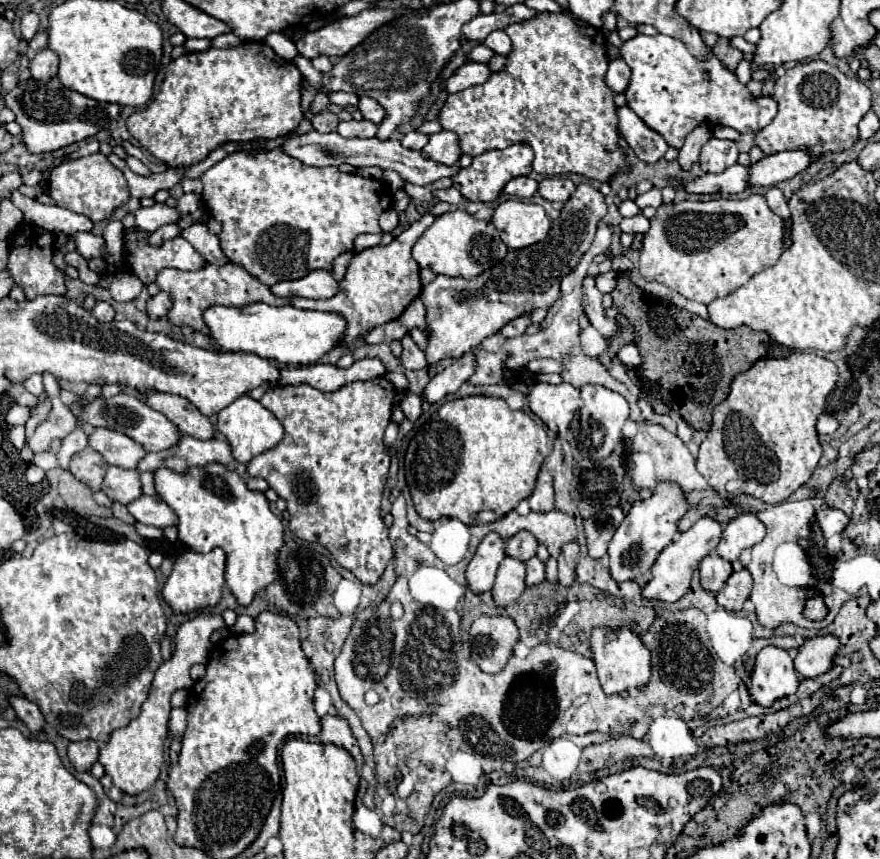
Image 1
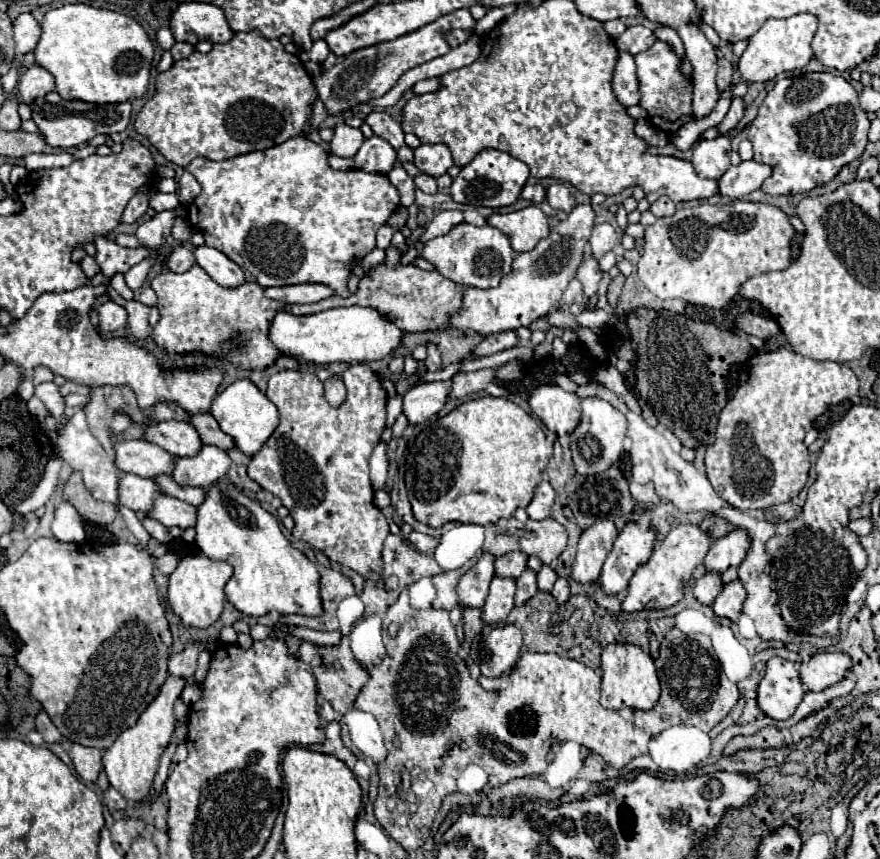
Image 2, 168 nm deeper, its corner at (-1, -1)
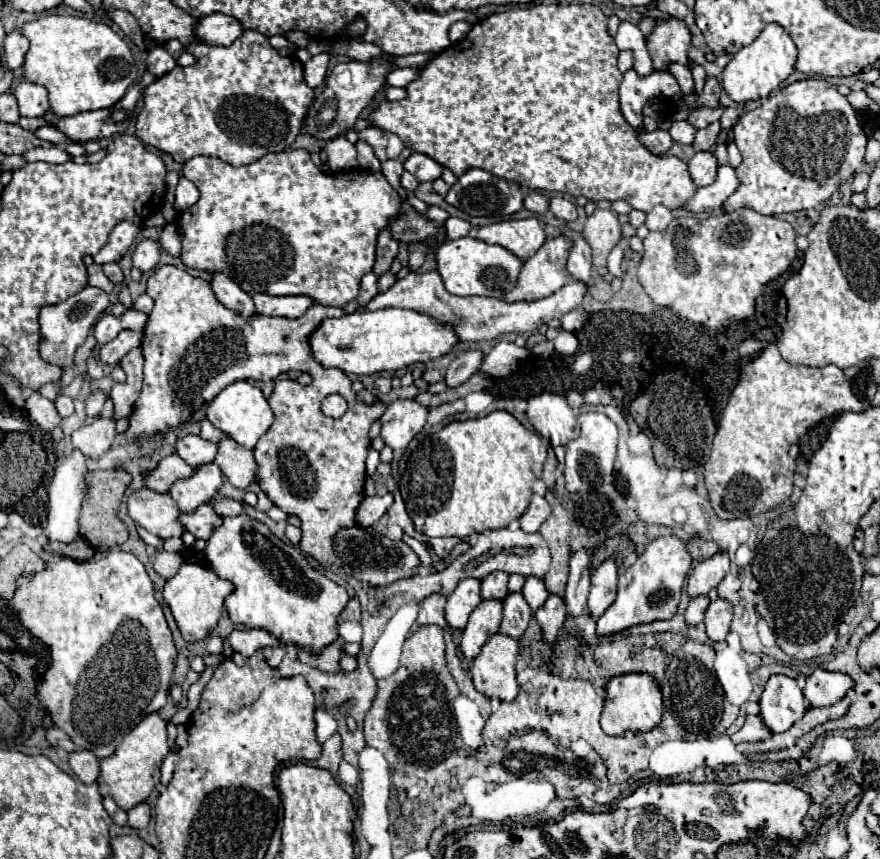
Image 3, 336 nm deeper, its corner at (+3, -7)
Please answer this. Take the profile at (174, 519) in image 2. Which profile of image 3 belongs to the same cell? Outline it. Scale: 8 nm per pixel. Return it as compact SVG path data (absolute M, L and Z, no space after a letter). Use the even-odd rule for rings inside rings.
M205 503L205 505L197 507L197 511L191 513L191 515L181 513L179 521L197 539L209 539L211 533L213 533L213 529L217 529L217 525L221 525L221 515L215 511L215 507L211 503Z

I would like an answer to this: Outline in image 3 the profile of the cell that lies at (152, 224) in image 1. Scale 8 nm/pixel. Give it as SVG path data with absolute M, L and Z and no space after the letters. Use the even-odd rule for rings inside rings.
M143 239L133 253L133 267L147 273L147 271L155 269L157 261L159 261L159 243L151 241L151 239Z

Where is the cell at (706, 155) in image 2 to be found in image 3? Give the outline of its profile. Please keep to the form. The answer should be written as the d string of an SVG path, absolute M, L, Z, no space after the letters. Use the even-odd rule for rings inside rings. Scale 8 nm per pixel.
M699 151L689 161L689 173L697 187L711 185L717 177L717 159L709 151Z

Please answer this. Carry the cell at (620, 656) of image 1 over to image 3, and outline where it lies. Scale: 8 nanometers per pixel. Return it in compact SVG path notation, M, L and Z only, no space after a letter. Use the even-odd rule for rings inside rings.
M629 673L617 675L607 683L607 699L601 713L601 727L607 735L625 735L627 731L645 733L661 723L663 705L661 705L661 691L655 679L647 673Z

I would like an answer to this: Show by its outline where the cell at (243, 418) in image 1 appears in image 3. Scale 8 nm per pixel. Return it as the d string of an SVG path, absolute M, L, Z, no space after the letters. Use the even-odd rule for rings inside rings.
M239 379L233 381L231 385L227 385L207 407L207 419L221 431L225 431L227 435L231 435L231 439L235 439L239 445L253 449L255 443L259 441L259 437L271 427L273 423L273 411L265 399L265 395L261 393L261 389L257 385L253 385L247 379Z

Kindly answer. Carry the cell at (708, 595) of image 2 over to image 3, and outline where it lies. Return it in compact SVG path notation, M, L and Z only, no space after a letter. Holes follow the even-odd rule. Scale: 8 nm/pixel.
M699 595L699 597L691 599L691 601L689 601L689 607L687 607L687 611L685 611L685 621L687 621L687 625L699 625L699 623L703 621L703 617L705 617L707 605L709 605L709 599L707 599L705 595Z

